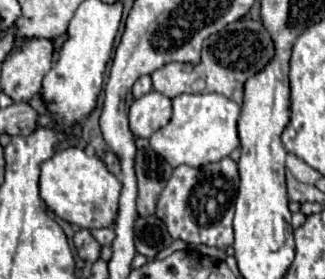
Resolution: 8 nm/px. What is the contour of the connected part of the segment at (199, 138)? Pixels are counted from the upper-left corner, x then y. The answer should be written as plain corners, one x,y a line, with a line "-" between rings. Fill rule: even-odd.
196,93
180,95
172,101
174,117
162,129
150,137
150,147
160,153
172,167
188,165
202,167
228,157
238,145
236,121
240,115
240,105
218,93

